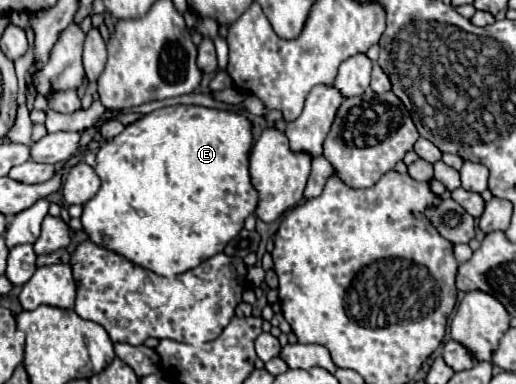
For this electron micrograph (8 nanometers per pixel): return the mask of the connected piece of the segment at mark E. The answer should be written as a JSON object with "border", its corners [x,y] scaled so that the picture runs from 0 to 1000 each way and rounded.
{"border":[[[316,276],[277,307],[269,307],[266,318],[250,323],[231,354],[223,354],[219,365],[211,365],[203,380],[196,380],[192,391],[192,417],[184,432],[188,458],[196,464],[196,490],[192,500],[161,536],[161,594],[172,609],[172,620],[188,635],[188,641],[203,641],[211,651],[223,651],[231,661],[238,661],[246,677],[273,688],[277,698],[304,708],[312,719],[331,719],[331,714],[351,714],[362,708],[378,693],[386,693],[393,677],[432,656],[432,646],[467,604],[475,573],[483,557],[490,557],[498,547],[502,531],[502,500],[494,495],[494,484],[486,479],[486,453],[483,453],[483,391],[490,375],[490,323],[483,307],[459,297],[459,292],[444,292],[444,286],[424,286],[424,281],[397,281],[397,276]]]}

